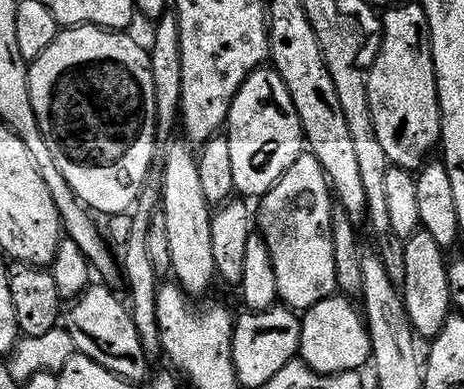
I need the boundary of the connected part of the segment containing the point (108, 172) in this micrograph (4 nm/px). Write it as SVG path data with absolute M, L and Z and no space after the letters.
M70 25L59 30L52 45L48 45L40 57L29 60L32 109L36 109L36 121L40 121L40 133L44 133L44 141L48 141L48 150L60 173L64 173L64 181L72 185L87 208L106 211L107 216L133 208L134 200L151 174L150 162L154 159L156 144L156 93L152 89L150 56L143 44L141 47L126 34L130 33L93 25Z

